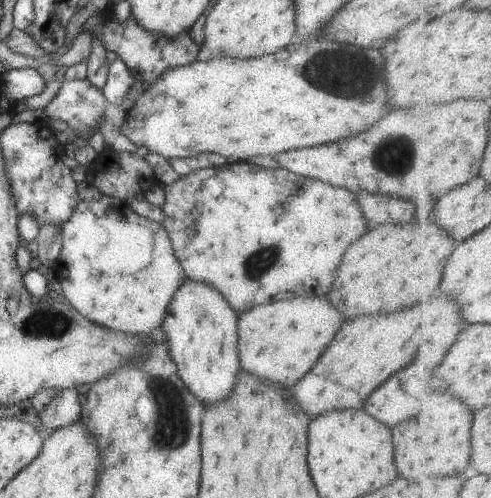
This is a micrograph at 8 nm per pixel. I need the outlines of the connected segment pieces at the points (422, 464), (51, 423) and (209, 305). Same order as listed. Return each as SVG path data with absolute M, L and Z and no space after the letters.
M431 394L429 414L427 406L421 406L421 414L415 414L407 422L393 426L393 460L399 476L407 480L435 478L435 476L453 476L461 474L471 462L471 426L473 412L471 408L453 398L453 394Z
M75 387L57 390L51 402L38 412L44 433L54 431L61 426L71 426L73 422L77 422L81 413L81 403L82 397Z
M186 278L178 290L175 290L175 294L173 294L173 298L171 298L171 302L165 310L159 331L166 337L169 357L176 365L177 374L185 384L185 388L203 406L225 400L225 396L233 390L235 382L237 382L240 370L236 352L237 320L237 313L229 308L227 302L223 300L217 290L213 290L211 286L205 286L201 282L193 282L193 280Z

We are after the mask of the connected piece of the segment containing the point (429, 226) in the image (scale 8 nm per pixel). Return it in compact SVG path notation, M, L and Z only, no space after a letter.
M428 216L425 222L419 218L415 224L383 224L367 229L341 254L335 280L331 282L325 298L345 320L379 310L391 312L409 308L421 298L429 300L441 292L443 270L455 250L455 244L455 238Z

